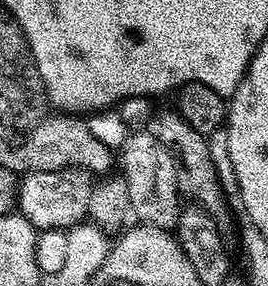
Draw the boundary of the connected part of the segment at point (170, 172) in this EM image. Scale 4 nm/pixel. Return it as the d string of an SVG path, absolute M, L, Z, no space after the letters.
M135 130L126 135L119 154L120 165L121 162L123 164L121 174L131 194L132 213L144 225L170 229L180 221L183 209L183 201L179 198L179 166L170 147L162 144L152 131L141 131L143 130Z

